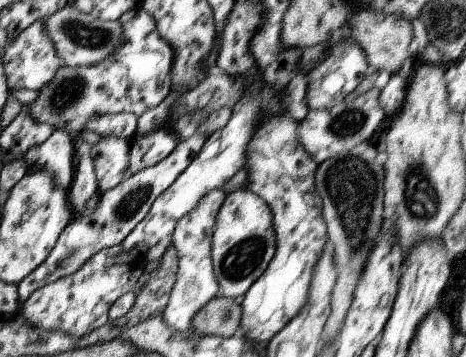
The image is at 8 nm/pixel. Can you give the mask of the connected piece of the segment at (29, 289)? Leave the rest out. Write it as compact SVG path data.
M195 134L184 142L180 141L163 161L121 180L113 189L101 194L99 207L94 212L89 211L82 218L75 217L69 222L59 235L47 259L18 283L20 306L40 287L75 273L94 253L121 244L147 215L157 197L173 185L179 175L197 157L207 137L209 136L206 134Z

